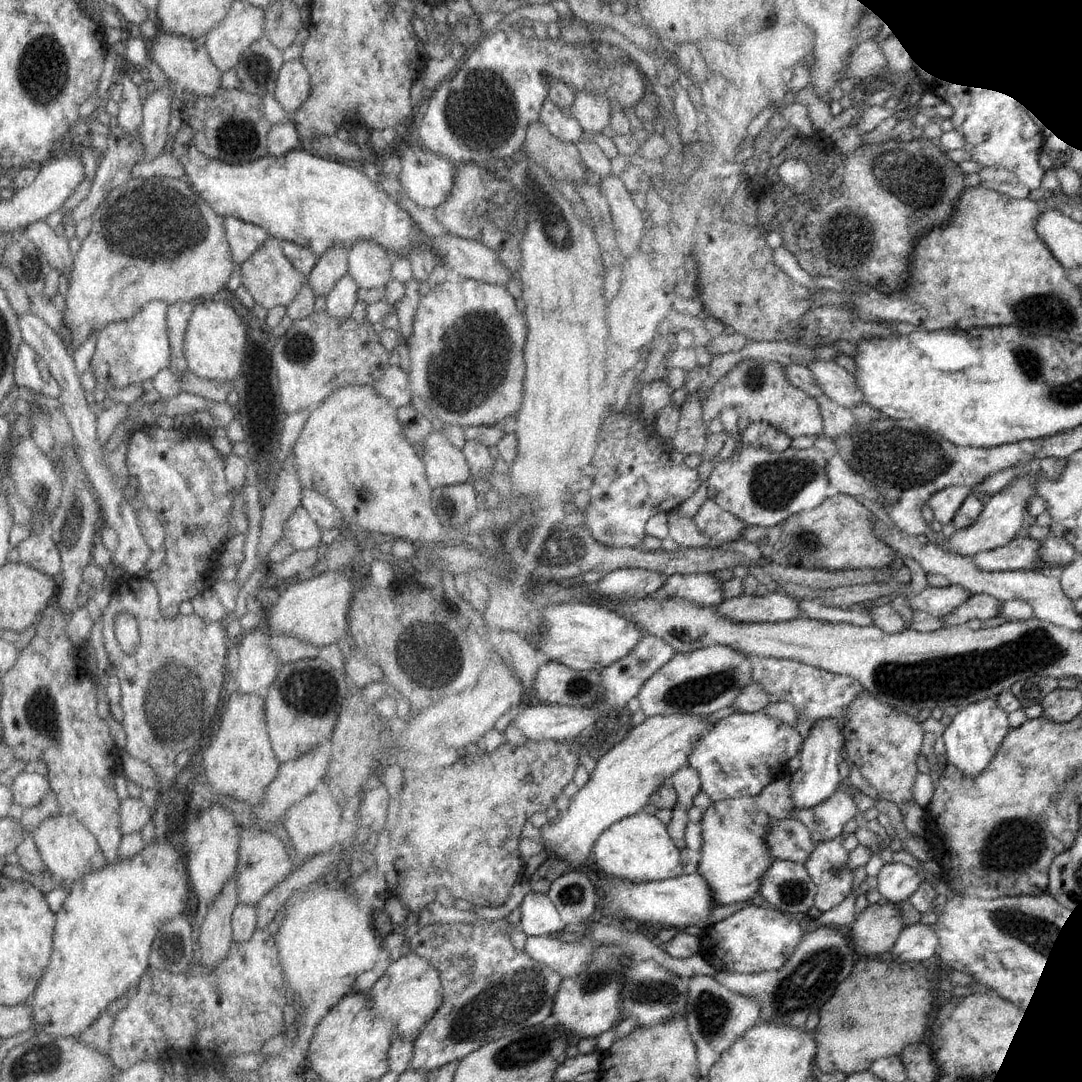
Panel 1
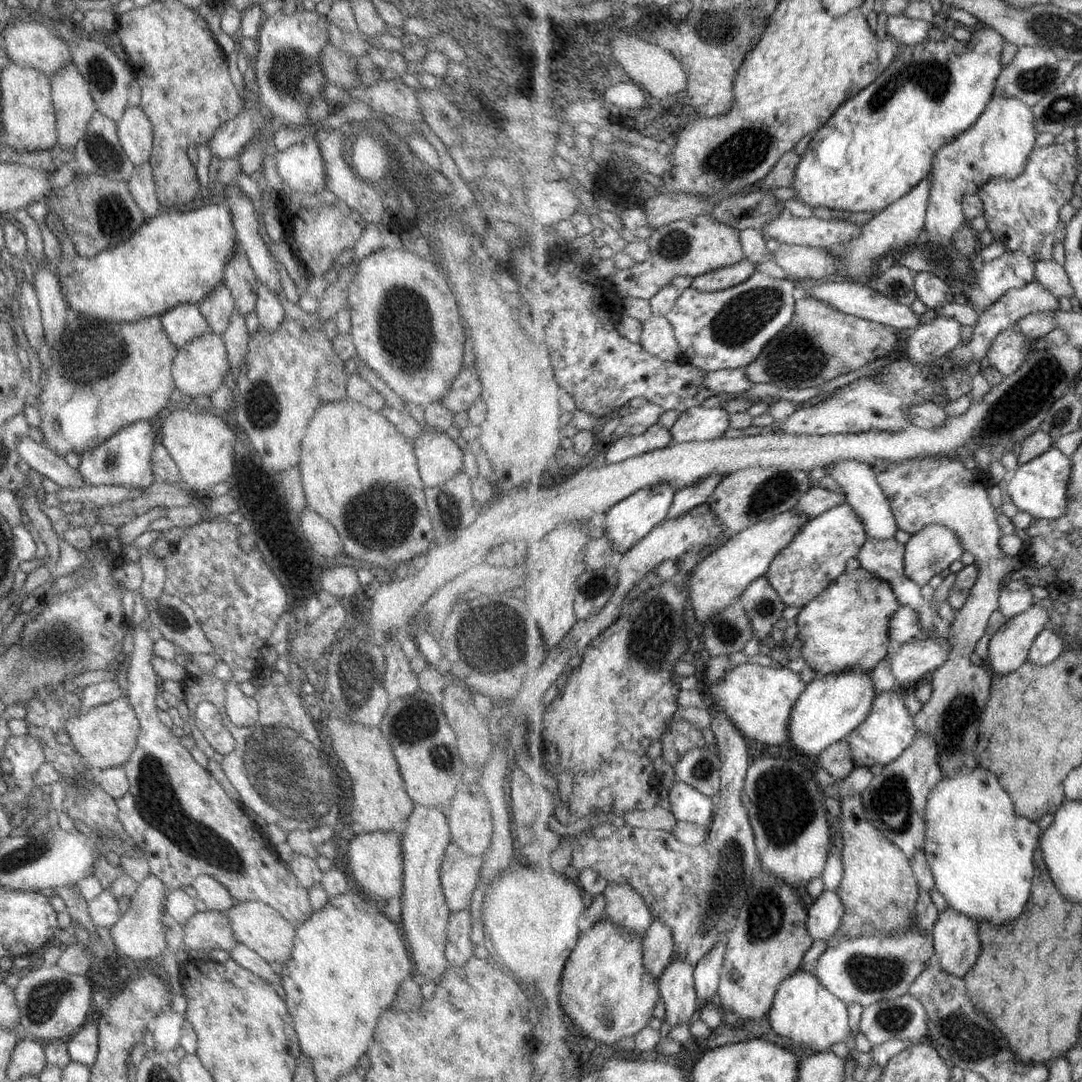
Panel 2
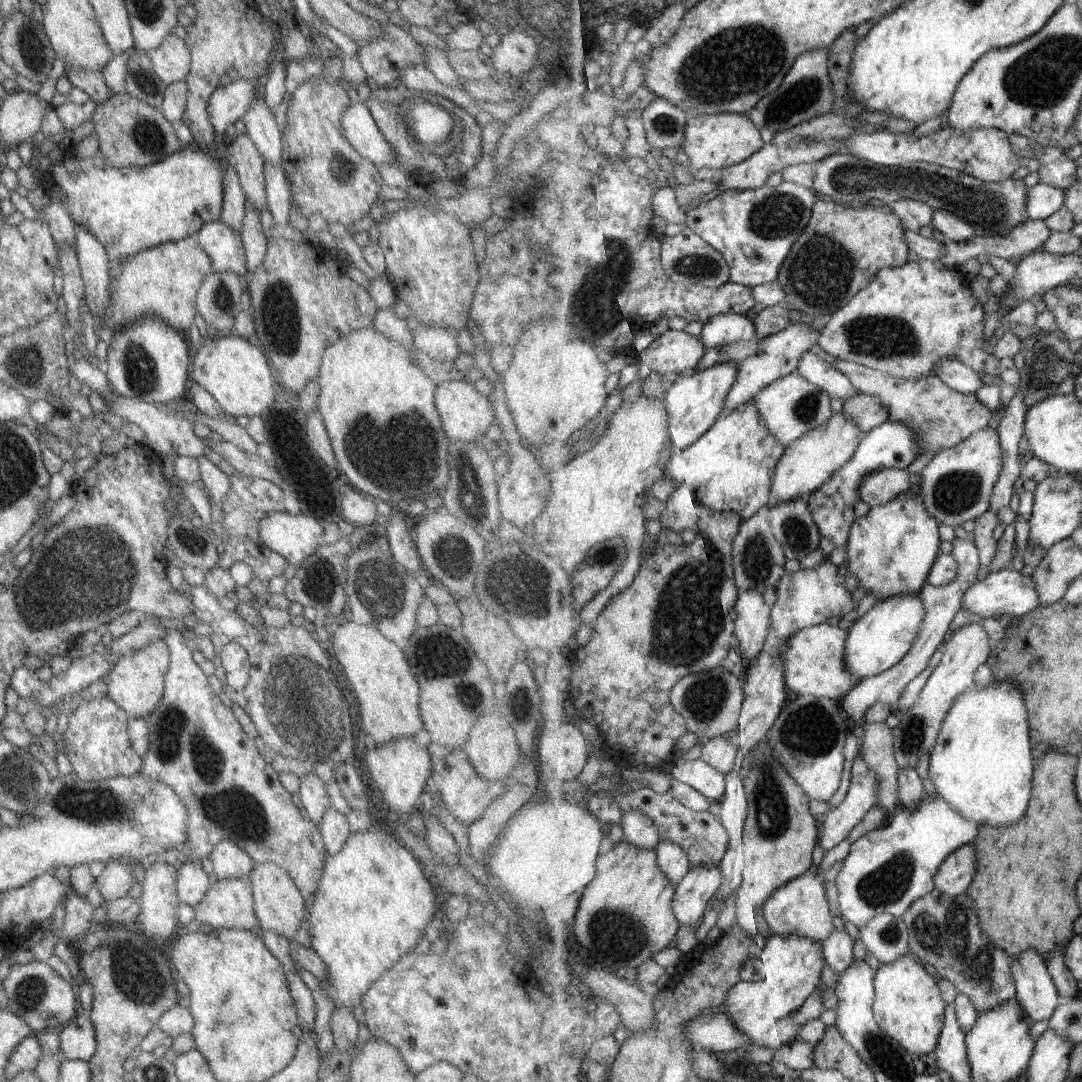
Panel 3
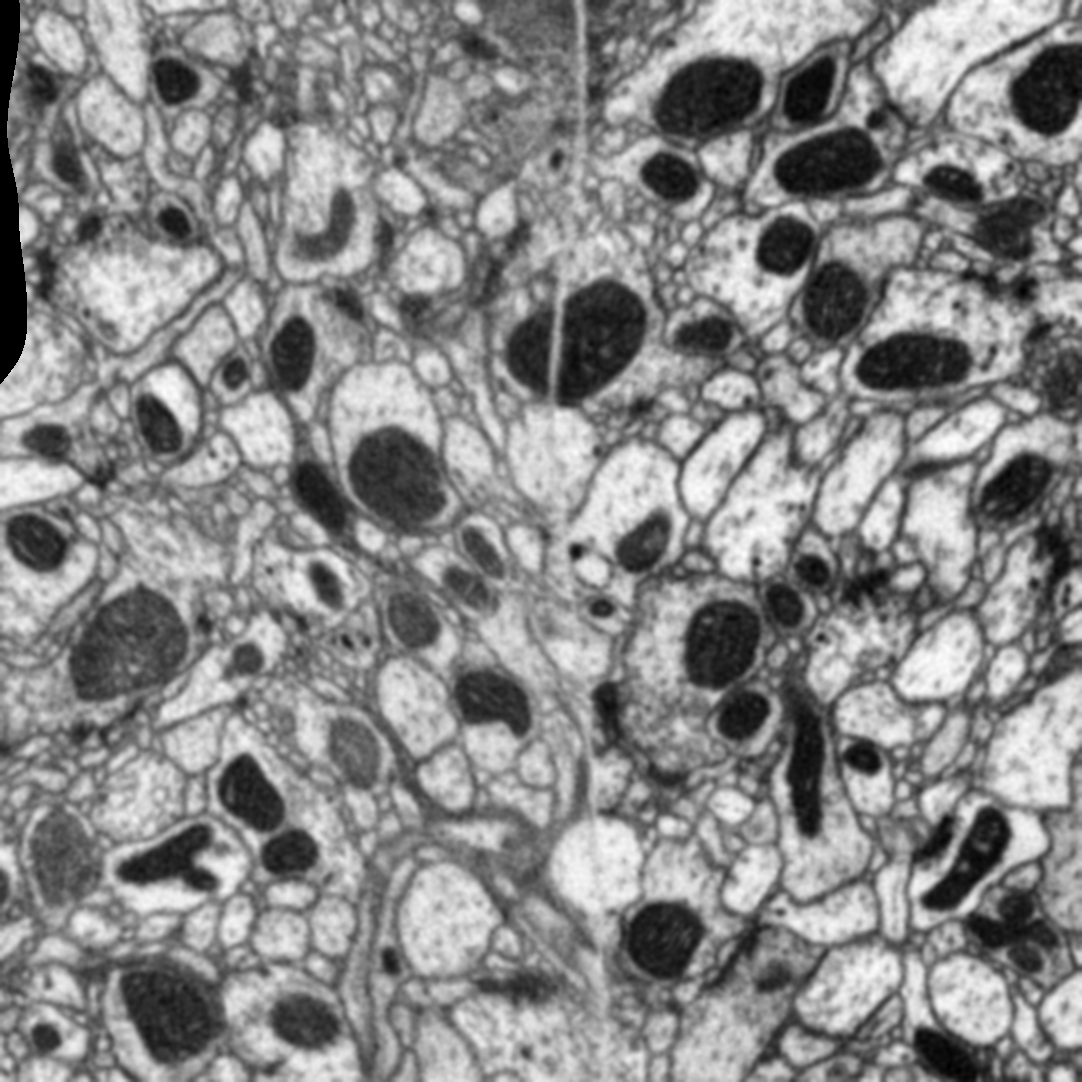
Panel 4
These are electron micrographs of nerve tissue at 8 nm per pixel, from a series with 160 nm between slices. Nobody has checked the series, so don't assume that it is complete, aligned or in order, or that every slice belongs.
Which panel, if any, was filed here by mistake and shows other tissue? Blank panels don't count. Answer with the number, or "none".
none

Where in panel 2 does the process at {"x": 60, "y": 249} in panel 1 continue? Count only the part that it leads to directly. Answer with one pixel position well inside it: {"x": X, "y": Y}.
{"x": 44, "y": 461}

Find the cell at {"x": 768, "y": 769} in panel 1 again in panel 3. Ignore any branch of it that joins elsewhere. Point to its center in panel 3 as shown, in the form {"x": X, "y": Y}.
{"x": 894, "y": 447}

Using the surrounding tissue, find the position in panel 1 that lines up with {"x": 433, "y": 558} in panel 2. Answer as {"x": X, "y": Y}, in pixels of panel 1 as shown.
{"x": 410, "y": 553}

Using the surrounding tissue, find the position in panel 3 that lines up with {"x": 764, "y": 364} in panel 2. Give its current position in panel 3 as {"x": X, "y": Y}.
{"x": 785, "y": 283}

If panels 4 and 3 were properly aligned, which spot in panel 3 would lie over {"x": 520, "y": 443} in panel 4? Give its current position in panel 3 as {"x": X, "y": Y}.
{"x": 526, "y": 394}

